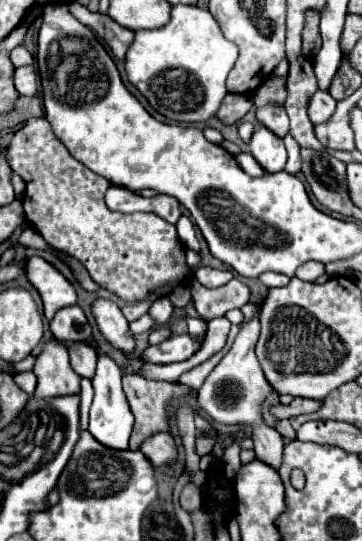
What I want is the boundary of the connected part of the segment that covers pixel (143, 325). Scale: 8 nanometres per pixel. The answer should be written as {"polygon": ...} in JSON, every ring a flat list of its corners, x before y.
{"polygon":[[144,315,144,317,140,317,140,319,136,319,136,321,130,323,130,331,132,331,132,335,138,335,138,333,144,333,144,331,150,331,152,327,154,327,154,321,148,319,148,315]]}

